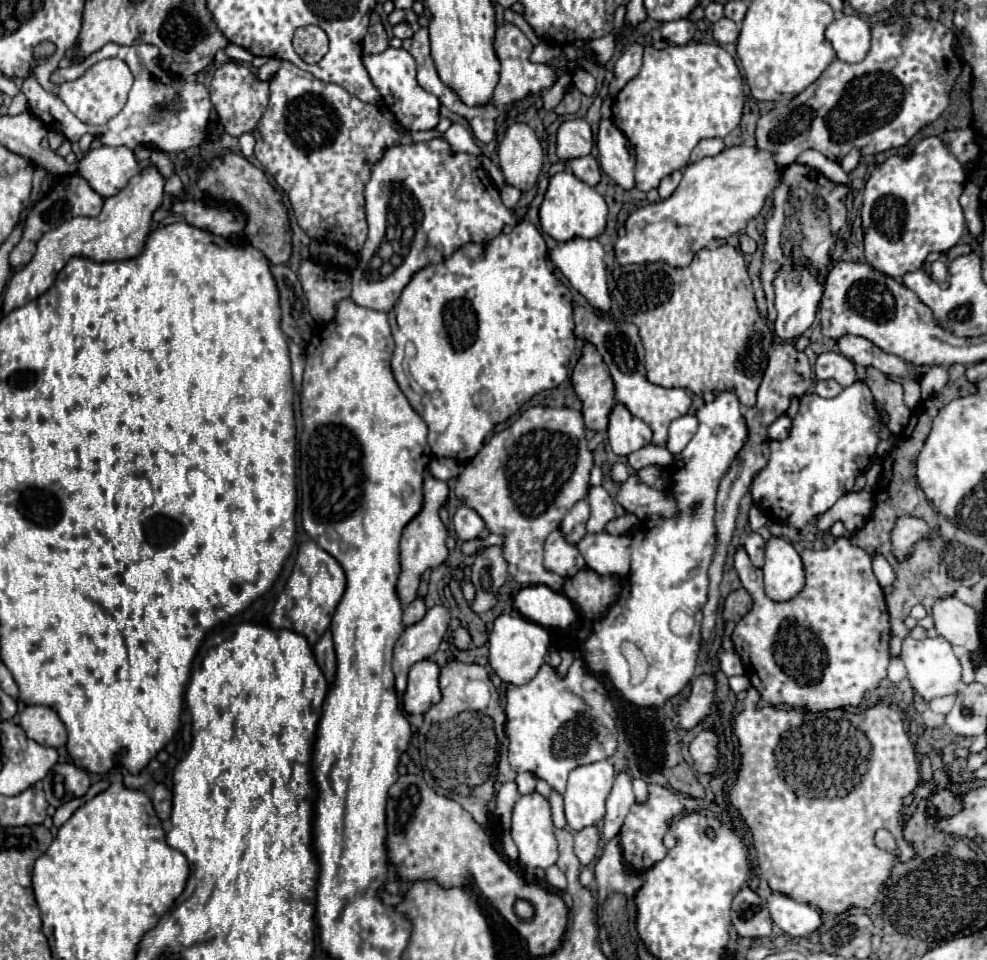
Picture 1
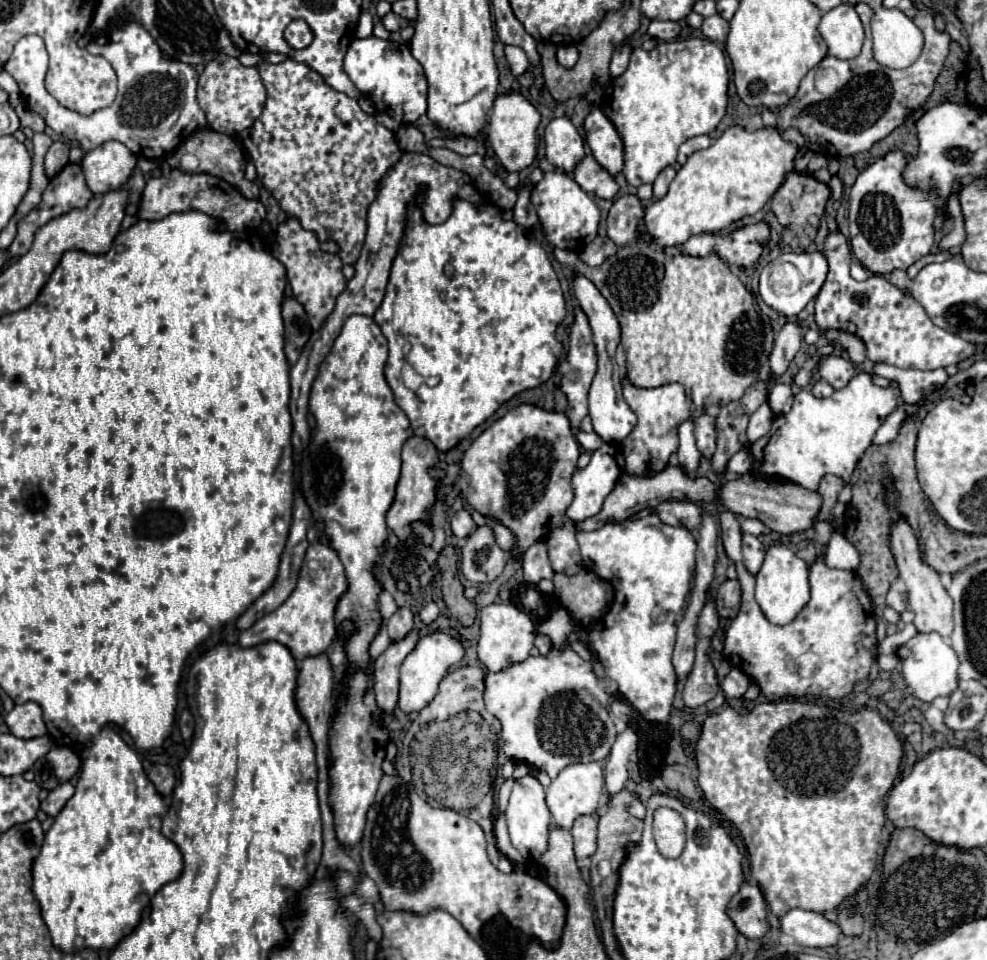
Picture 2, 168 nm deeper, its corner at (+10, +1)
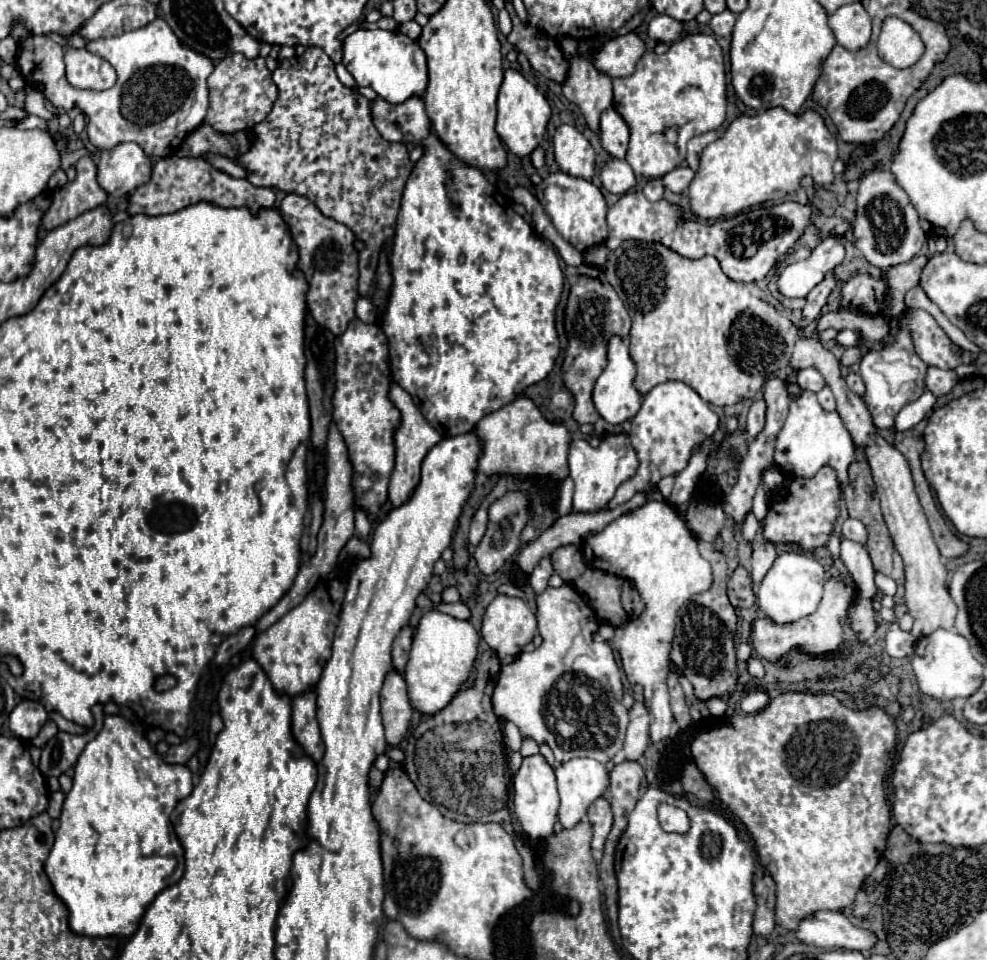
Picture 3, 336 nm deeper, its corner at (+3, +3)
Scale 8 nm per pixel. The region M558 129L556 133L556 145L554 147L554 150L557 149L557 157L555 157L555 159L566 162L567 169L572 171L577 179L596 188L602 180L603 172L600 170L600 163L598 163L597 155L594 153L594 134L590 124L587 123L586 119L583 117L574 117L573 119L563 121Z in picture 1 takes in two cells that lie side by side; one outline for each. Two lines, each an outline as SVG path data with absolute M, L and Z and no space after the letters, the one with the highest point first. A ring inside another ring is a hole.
M583 117L565 120L559 125L554 150L557 149L555 159L568 162L570 159L583 157L594 153L595 142L590 124Z
M595 153L570 159L570 161L567 162L567 169L572 171L577 179L594 188L596 188L602 180L603 172L600 170L600 163L598 163Z

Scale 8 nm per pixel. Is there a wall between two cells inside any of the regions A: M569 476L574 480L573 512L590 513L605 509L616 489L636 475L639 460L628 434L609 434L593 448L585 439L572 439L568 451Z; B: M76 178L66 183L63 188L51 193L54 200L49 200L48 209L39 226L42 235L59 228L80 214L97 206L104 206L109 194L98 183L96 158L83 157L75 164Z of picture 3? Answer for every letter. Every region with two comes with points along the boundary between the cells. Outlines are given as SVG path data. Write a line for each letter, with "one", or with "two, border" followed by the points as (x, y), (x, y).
A: one
B: one

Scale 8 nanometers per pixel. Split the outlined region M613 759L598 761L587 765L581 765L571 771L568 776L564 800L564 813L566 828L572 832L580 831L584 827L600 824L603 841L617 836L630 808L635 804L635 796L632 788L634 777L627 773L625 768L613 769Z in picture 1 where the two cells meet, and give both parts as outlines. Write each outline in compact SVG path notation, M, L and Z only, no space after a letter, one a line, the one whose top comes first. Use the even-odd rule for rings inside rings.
M613 759L598 761L587 765L581 765L571 771L568 776L564 800L564 813L566 828L572 832L580 831L584 827L599 825L606 813L606 800L614 784L617 768L613 769Z
M625 768L616 772L614 784L606 800L606 813L600 823L603 841L617 836L630 808L635 804L632 788L634 777L627 773Z

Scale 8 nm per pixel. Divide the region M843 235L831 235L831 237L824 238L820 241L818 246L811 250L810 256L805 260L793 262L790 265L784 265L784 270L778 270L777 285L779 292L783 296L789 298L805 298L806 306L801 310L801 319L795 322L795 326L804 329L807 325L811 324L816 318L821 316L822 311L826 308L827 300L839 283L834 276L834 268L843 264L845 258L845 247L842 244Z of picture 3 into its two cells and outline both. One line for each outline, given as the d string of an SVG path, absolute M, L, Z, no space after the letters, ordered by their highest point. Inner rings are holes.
M831 235L820 241L818 246L811 250L805 260L784 265L784 270L778 270L777 285L779 292L789 298L805 298L816 284L822 282L828 272L843 264L845 247L842 244L843 235Z
M828 272L822 282L816 284L808 296L805 296L806 306L801 310L801 319L795 322L795 326L804 329L816 318L820 317L822 311L826 308L830 294L838 286L839 283L836 280L836 276L834 276L834 272Z

